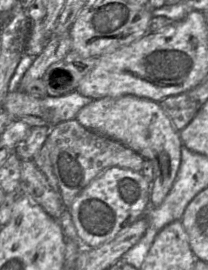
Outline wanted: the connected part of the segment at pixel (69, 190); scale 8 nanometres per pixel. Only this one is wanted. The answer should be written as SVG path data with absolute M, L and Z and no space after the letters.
M77 119L52 126L44 145L48 148L65 208L70 207L78 194L104 170L118 166L141 173L145 160L124 144L83 127Z

